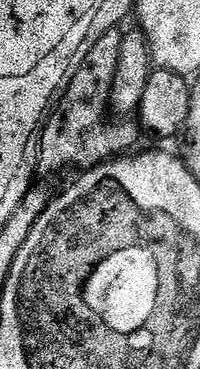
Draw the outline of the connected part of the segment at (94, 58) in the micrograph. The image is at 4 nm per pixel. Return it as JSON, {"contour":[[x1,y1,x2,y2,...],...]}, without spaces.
{"contour":[[119,31,106,32,91,44,78,67,67,77,54,107,45,115,38,128,38,139,34,144,38,175,56,176,67,168,87,170,131,153,137,147,135,144,142,137,142,132,135,123,100,124,108,110,108,90,118,60,121,37]]}

